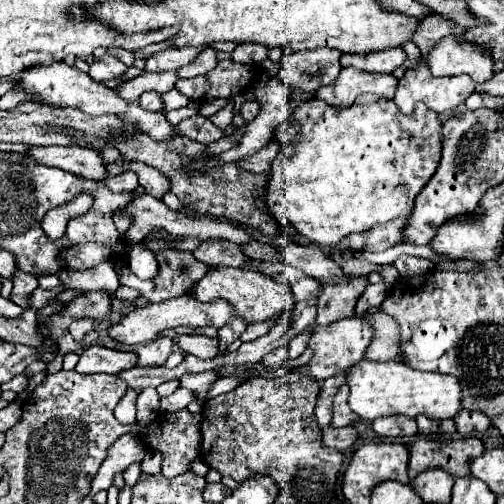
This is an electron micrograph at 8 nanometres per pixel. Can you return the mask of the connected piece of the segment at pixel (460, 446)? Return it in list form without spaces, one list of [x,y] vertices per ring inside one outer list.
[[[420,437],[410,447],[408,477],[410,481],[428,467],[442,467],[454,477],[470,475],[470,461],[482,455],[484,445],[476,437],[456,439],[456,441],[436,441],[430,437]]]

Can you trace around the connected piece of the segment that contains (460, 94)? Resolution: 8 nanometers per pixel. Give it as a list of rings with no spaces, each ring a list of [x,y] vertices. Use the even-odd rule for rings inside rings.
[[[420,61],[418,67],[408,69],[398,81],[394,103],[404,115],[412,115],[416,103],[424,103],[428,109],[442,113],[464,103],[474,87],[476,83],[468,75],[434,77]]]

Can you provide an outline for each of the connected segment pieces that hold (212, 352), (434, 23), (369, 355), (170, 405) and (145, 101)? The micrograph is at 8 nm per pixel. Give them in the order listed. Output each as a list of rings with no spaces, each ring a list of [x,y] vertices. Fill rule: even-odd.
[[[180,335],[178,345],[184,353],[192,353],[200,359],[212,359],[218,355],[218,339],[202,335]]]
[[[430,15],[424,21],[420,21],[420,25],[414,29],[410,41],[416,43],[420,47],[420,51],[426,55],[432,49],[432,45],[446,35],[452,35],[452,25],[446,23],[438,15]]]
[[[370,309],[374,315],[374,329],[376,335],[366,349],[366,359],[376,361],[402,361],[400,359],[400,347],[396,347],[396,323],[388,319],[388,315],[378,313],[376,309]]]
[[[176,389],[170,397],[164,397],[162,401],[160,401],[160,407],[162,407],[162,411],[166,411],[166,413],[172,413],[172,411],[180,411],[180,409],[184,409],[190,401],[194,399],[194,393],[192,391],[188,391],[188,389]]]
[[[148,91],[148,93],[140,95],[140,107],[144,107],[146,111],[160,111],[162,109],[162,99],[154,91]]]

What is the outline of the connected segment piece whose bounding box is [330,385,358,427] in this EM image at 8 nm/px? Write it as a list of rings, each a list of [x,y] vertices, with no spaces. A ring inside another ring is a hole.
[[[348,385],[338,387],[336,395],[334,395],[334,405],[332,405],[332,427],[346,427],[352,425],[354,421],[358,421],[358,415],[354,415],[354,411],[348,407]]]

